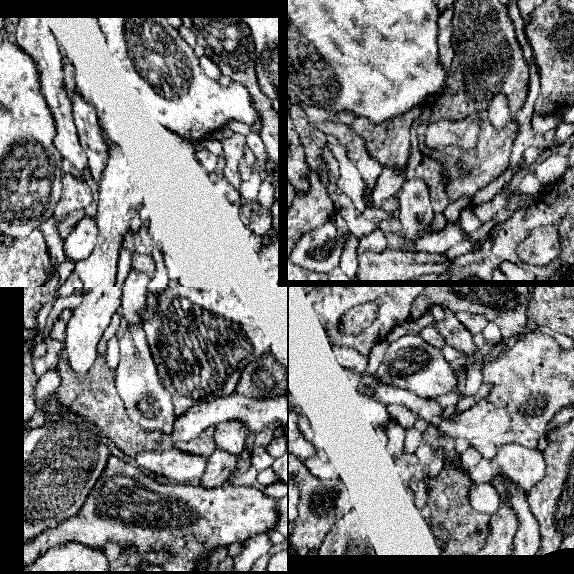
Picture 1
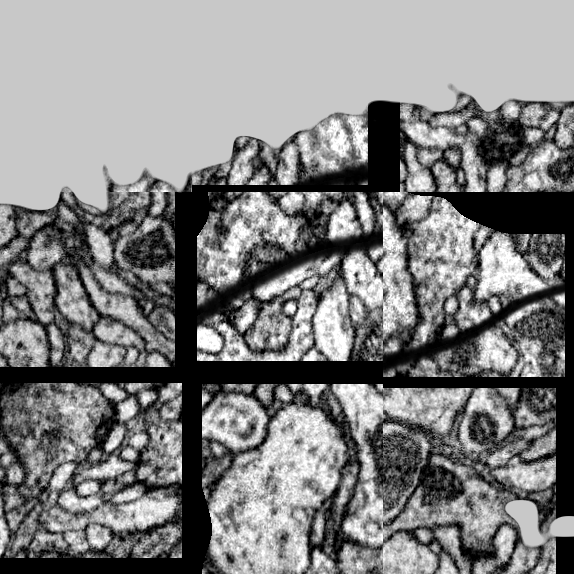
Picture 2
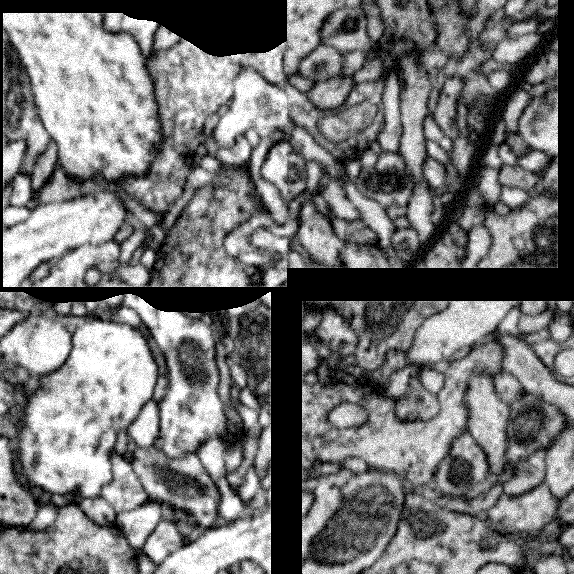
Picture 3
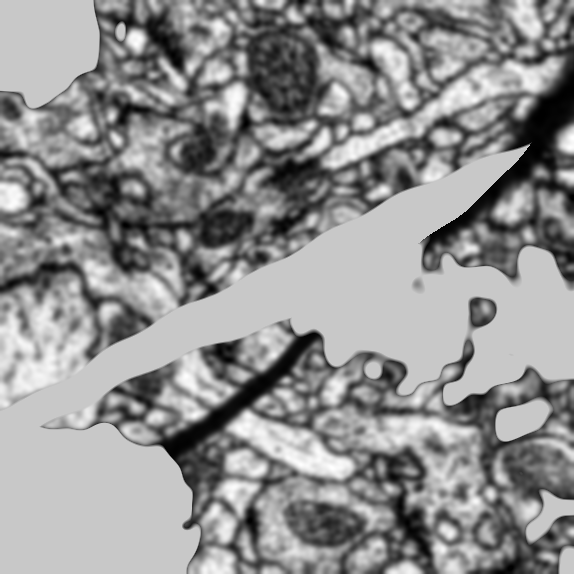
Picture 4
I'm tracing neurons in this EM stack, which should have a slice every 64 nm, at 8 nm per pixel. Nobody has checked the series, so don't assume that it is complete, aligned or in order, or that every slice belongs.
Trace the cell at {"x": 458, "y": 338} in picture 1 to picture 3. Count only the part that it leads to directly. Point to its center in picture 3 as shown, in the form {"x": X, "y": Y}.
{"x": 445, "y": 115}

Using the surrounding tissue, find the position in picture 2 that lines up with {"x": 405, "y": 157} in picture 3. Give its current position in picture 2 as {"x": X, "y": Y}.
{"x": 165, "y": 228}

